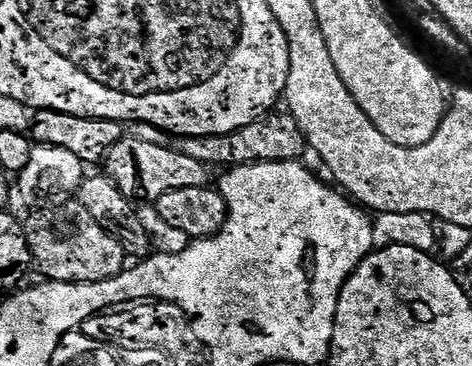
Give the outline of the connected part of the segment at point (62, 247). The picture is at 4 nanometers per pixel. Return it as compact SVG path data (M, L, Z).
M79 202L60 204L57 208L40 208L23 221L24 233L30 242L32 263L45 281L57 280L71 284L102 282L114 278L126 267L124 247L104 229L103 224L90 218Z

